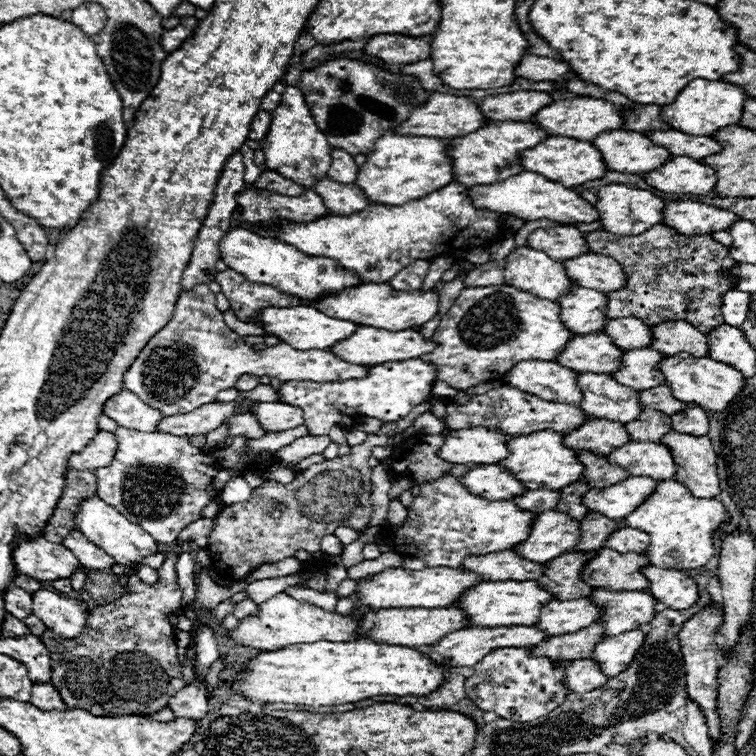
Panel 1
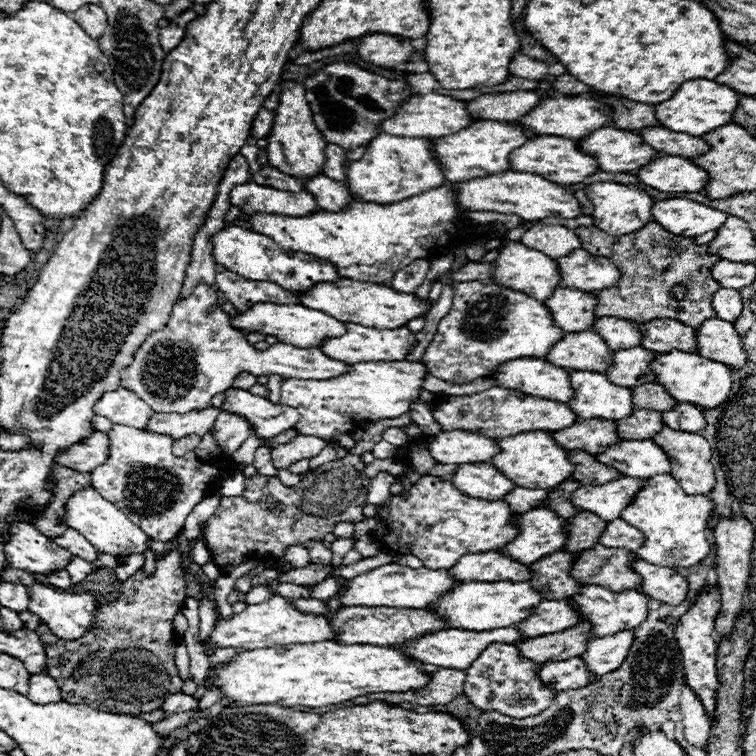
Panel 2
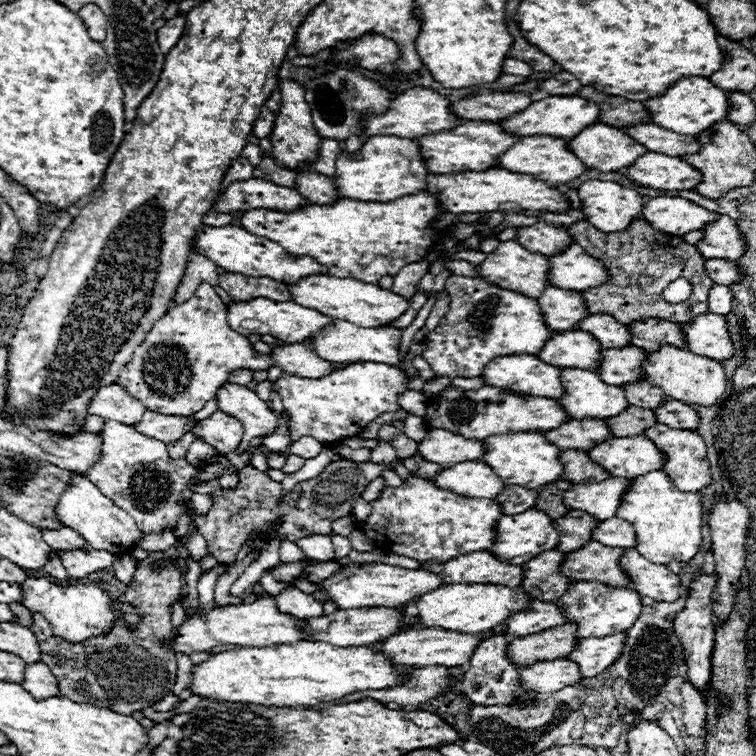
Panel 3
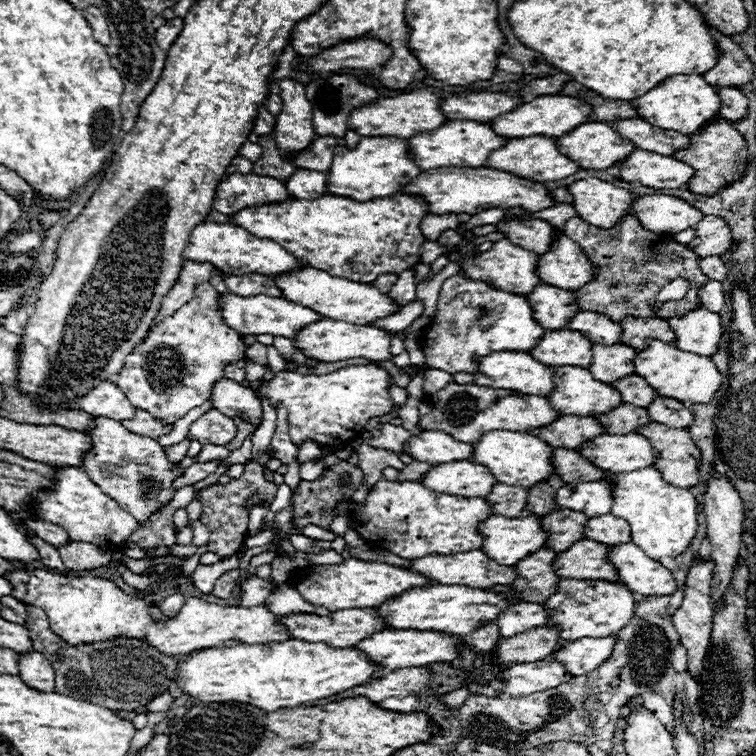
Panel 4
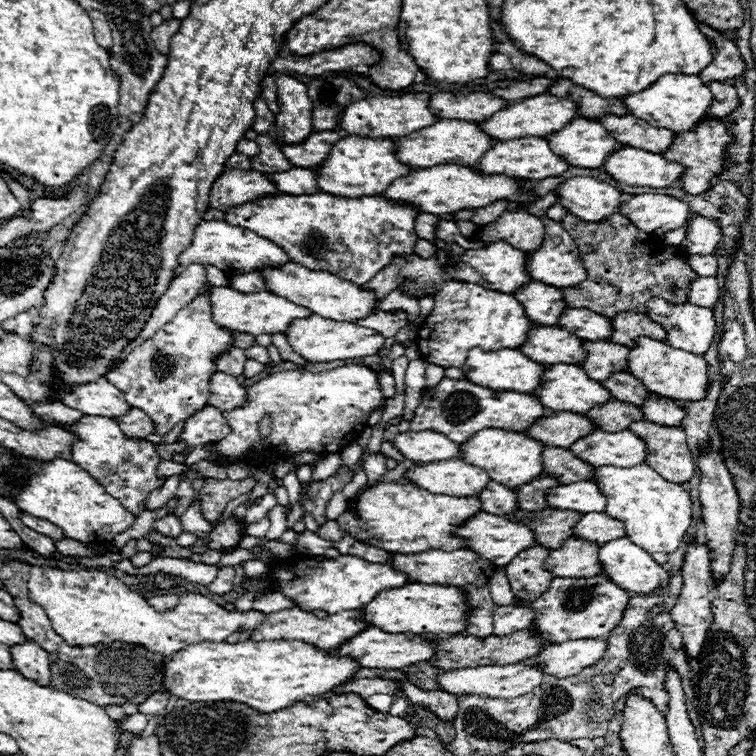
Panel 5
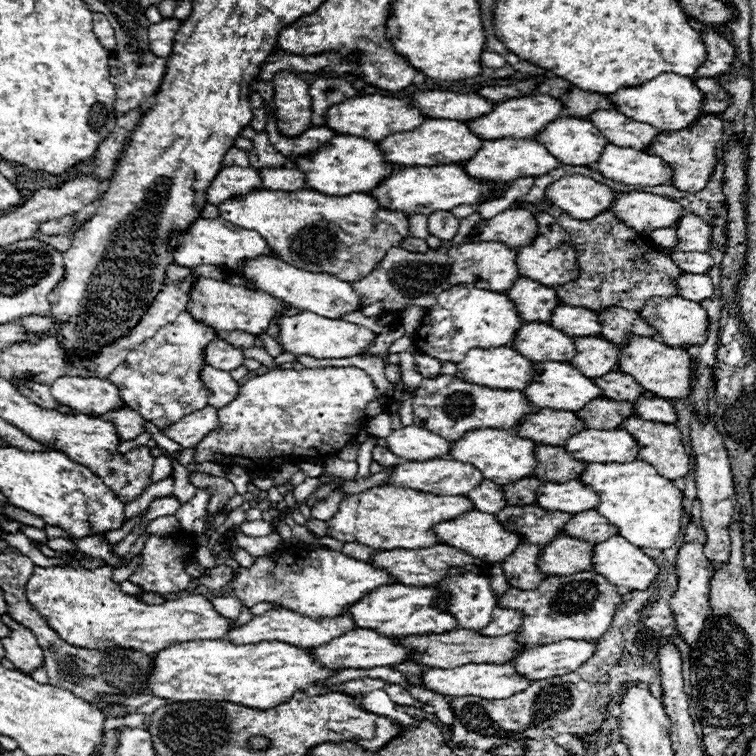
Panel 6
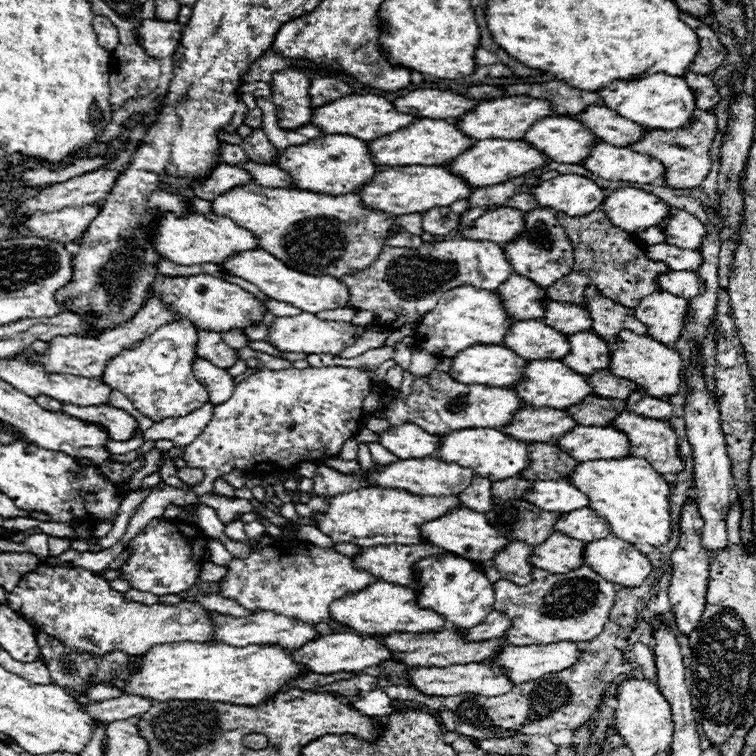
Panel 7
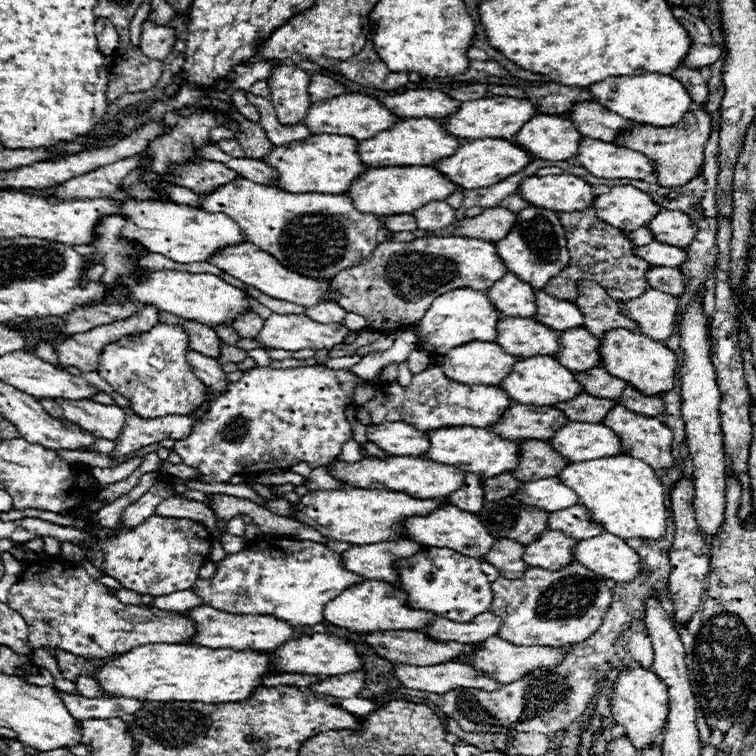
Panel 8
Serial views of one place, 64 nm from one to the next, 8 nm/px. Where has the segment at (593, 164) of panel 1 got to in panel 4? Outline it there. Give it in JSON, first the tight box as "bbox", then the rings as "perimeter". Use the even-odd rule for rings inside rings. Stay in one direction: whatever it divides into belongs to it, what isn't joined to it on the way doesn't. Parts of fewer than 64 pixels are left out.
{"bbox":[486,136,580,184],"perimeter":[[[530,136],[530,138],[512,138],[512,140],[508,140],[506,146],[494,150],[488,156],[486,168],[510,172],[514,176],[530,178],[530,180],[536,180],[536,182],[542,182],[542,184],[552,182],[552,180],[562,180],[562,178],[572,176],[574,172],[580,170],[580,166],[576,162],[572,162],[570,158],[566,158],[558,152],[556,140],[548,138],[548,136]]]}

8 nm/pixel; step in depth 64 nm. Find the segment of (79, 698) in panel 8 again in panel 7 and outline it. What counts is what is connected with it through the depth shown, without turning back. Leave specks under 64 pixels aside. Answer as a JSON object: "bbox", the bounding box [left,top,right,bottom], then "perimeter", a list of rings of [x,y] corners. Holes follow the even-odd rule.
{"bbox":[82,696,152,722],"perimeter":[[[120,696],[112,700],[102,700],[102,702],[88,702],[82,704],[82,708],[98,718],[100,722],[112,722],[112,720],[126,720],[130,716],[140,716],[140,712],[146,712],[152,706],[152,700],[140,698],[140,696]]]}

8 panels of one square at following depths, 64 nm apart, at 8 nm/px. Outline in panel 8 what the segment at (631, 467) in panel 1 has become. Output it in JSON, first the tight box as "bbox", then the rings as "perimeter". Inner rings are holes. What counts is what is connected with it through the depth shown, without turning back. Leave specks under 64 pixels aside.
{"bbox":[546,422,620,462],"perimeter":[[[568,422],[546,442],[570,462],[614,456],[620,452],[620,438],[610,428],[588,422]]]}

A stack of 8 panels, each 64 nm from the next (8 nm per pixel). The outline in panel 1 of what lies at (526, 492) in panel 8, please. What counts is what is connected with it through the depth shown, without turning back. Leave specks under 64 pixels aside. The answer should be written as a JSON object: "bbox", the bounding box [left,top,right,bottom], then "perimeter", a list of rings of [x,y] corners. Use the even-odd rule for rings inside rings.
{"bbox":[582,476,656,520],"perimeter":[[[636,476],[612,484],[608,488],[590,488],[582,502],[590,512],[598,512],[610,520],[622,520],[636,504],[644,502],[644,496],[656,488],[656,480],[648,476]]]}

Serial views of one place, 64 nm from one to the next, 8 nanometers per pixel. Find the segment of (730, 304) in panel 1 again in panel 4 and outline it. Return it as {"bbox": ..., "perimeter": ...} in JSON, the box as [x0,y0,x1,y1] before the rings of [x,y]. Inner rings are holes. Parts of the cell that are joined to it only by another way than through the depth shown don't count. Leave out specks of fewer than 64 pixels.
{"bbox":[698,280,726,312],"perimeter":[[[708,280],[706,284],[702,284],[700,290],[698,290],[698,296],[700,296],[702,308],[708,308],[710,312],[720,312],[726,304],[722,284],[716,282],[716,280]]]}

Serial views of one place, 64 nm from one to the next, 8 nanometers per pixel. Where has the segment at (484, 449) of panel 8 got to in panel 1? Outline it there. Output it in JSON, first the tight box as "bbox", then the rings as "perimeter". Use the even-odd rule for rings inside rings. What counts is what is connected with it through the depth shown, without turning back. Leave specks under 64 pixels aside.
{"bbox":[498,430,584,490],"perimeter":[[[542,430],[542,432],[532,432],[532,434],[526,434],[526,436],[524,434],[514,436],[508,442],[508,450],[510,450],[510,456],[502,458],[498,464],[502,468],[506,468],[516,480],[520,480],[530,490],[538,490],[538,488],[560,490],[560,488],[574,484],[582,478],[584,466],[578,462],[576,452],[562,444],[560,432]]]}

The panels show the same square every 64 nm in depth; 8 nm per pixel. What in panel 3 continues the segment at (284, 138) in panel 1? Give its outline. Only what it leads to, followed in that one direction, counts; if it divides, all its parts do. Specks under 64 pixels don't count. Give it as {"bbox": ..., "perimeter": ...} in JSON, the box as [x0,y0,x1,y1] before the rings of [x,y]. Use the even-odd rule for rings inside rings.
{"bbox":[270,80,322,170],"perimeter":[[[280,80],[280,94],[282,94],[282,104],[280,104],[280,110],[276,112],[274,130],[270,136],[272,156],[276,156],[276,160],[280,160],[280,164],[288,164],[288,168],[304,170],[308,162],[316,160],[318,144],[322,138],[318,136],[318,132],[312,124],[310,104],[304,100],[302,84],[294,82],[294,80]]]}

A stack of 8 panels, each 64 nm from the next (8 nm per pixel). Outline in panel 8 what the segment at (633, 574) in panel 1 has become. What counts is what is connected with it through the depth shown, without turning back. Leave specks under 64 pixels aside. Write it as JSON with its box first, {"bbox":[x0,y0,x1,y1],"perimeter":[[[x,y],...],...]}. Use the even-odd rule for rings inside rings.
{"bbox":[522,530,576,570],"perimeter":[[[546,530],[534,542],[524,546],[522,560],[528,566],[558,570],[558,568],[574,562],[572,560],[572,546],[574,544],[576,544],[574,538],[570,538],[562,532],[556,532],[556,530]]]}

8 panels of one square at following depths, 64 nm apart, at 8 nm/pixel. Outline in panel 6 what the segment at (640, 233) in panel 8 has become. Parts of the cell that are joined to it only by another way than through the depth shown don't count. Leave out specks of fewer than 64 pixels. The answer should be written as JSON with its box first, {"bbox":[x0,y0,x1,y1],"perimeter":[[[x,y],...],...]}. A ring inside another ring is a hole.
{"bbox":[648,228,676,248],"perimeter":[[[658,228],[658,230],[652,230],[652,232],[648,234],[648,238],[650,238],[656,246],[666,246],[666,248],[676,246],[676,230],[674,230],[674,228],[666,228],[666,230]]]}

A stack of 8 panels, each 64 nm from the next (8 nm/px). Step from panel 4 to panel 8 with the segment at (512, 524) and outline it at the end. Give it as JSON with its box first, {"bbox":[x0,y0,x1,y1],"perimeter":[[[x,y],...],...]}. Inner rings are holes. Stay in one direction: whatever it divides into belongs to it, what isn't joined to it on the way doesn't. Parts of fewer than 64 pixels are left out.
{"bbox":[404,504,494,558],"perimeter":[[[444,504],[426,516],[406,518],[404,530],[406,530],[406,536],[418,544],[440,546],[440,548],[446,546],[446,548],[452,548],[456,552],[464,552],[466,556],[476,556],[476,558],[482,558],[494,542],[494,538],[480,524],[480,520],[476,520],[476,514],[468,514],[468,512],[458,510],[456,506],[450,506],[450,504]]]}

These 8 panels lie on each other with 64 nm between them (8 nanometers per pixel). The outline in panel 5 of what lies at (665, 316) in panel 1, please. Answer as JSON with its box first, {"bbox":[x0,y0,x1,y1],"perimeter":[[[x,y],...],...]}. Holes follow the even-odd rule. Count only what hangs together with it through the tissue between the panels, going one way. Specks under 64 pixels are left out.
{"bbox":[560,214,692,318],"perimeter":[[[568,214],[560,220],[562,228],[574,238],[582,264],[586,268],[586,278],[578,286],[560,288],[568,306],[588,308],[596,314],[612,318],[616,312],[646,312],[646,302],[660,296],[670,302],[686,302],[688,284],[692,282],[692,268],[684,268],[680,252],[676,246],[658,244],[658,236],[646,234],[634,228],[622,214],[612,214],[602,222],[584,222]]]}

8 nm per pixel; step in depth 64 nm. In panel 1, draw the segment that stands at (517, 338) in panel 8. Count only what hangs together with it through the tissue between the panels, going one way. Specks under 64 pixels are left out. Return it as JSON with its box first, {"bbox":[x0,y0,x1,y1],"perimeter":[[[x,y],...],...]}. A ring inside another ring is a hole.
{"bbox":[556,334,622,374],"perimeter":[[[576,334],[556,358],[574,372],[610,374],[620,366],[622,350],[606,334]]]}

